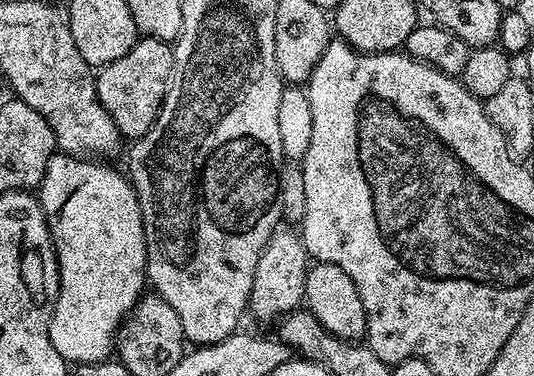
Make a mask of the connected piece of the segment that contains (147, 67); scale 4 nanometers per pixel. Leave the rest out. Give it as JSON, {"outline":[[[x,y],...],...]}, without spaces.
{"outline":[[[148,36],[138,37],[127,56],[119,56],[119,60],[96,71],[98,100],[117,125],[122,139],[136,140],[153,127],[174,74],[172,45]]]}

